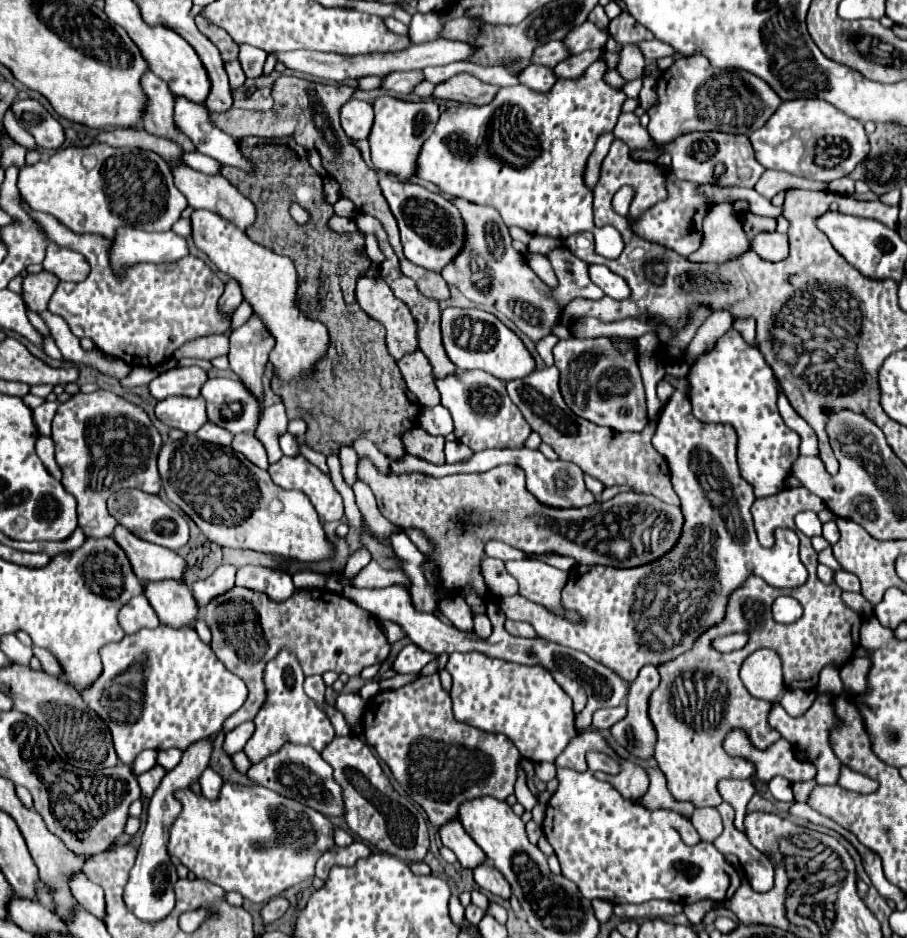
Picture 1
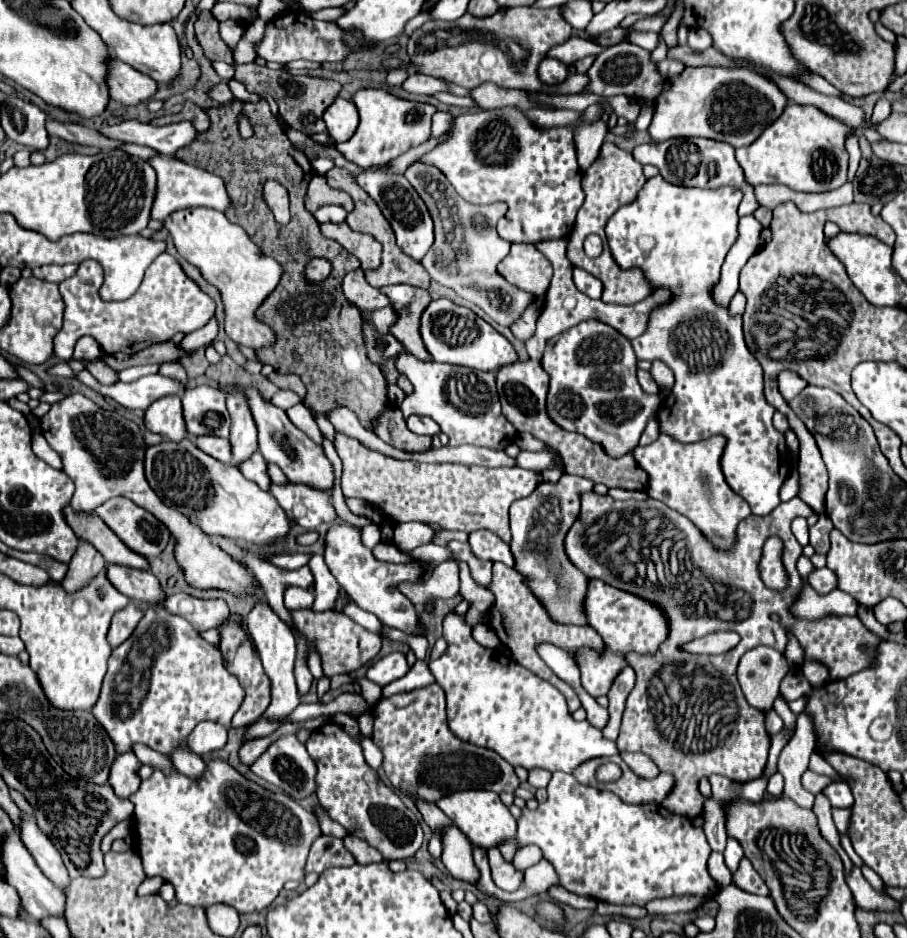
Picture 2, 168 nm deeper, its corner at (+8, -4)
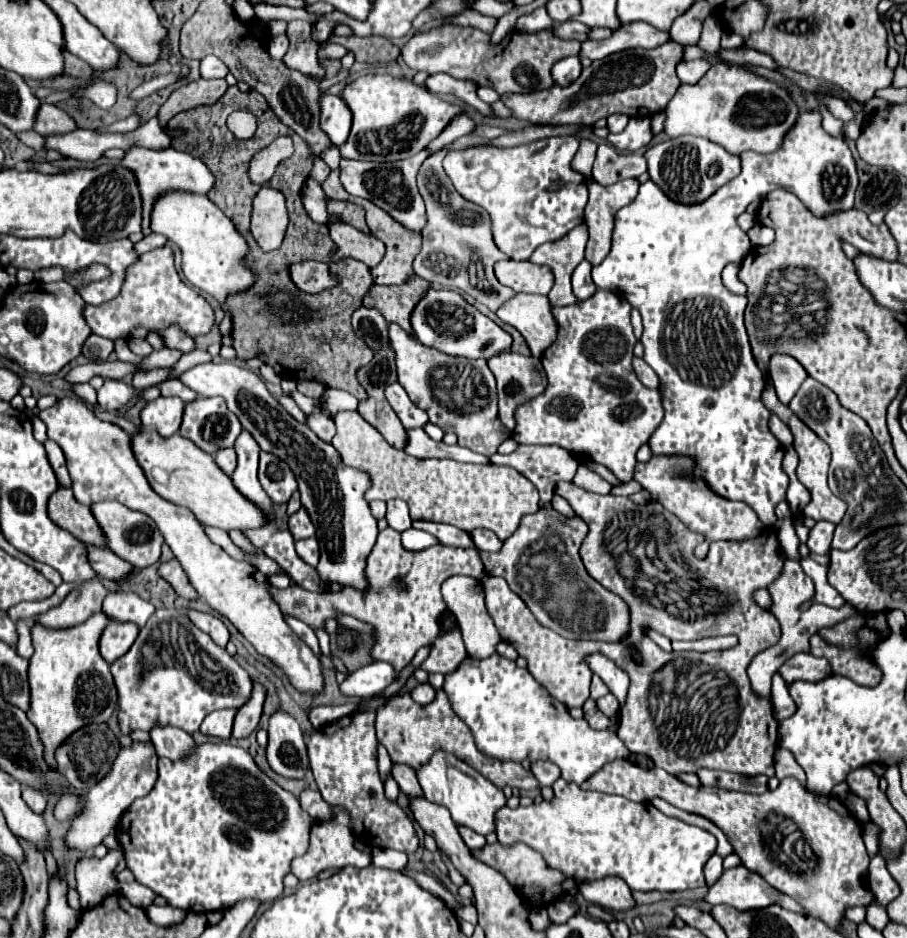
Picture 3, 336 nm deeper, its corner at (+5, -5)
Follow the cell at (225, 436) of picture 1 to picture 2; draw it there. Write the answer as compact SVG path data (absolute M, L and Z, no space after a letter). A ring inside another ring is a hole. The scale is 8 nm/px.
M196 438L194 442L202 452L210 454L212 458L216 458L224 464L230 464L232 454L230 454L230 442L228 440L224 440L224 438Z

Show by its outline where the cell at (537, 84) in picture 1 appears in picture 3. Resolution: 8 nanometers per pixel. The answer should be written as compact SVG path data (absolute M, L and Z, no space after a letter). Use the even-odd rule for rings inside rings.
M567 57L567 59L561 59L555 63L555 67L551 69L551 75L555 79L557 85L561 87L567 87L571 81L575 81L581 73L581 63L579 63L579 57Z

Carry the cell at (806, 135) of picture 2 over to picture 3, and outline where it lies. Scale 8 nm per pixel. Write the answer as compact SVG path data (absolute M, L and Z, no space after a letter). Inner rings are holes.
M819 111L801 113L795 127L787 131L787 137L783 137L783 143L777 151L767 155L747 151L739 157L743 165L739 177L723 185L703 203L675 203L657 187L657 183L651 179L645 181L639 187L635 201L617 211L611 251L603 263L593 269L593 281L599 289L623 291L625 299L635 309L639 309L643 317L643 359L665 385L661 393L665 417L649 439L653 455L681 453L695 457L699 463L695 475L701 475L707 485L721 497L747 503L757 513L759 521L771 527L777 521L775 507L785 499L789 483L785 471L781 469L785 451L769 431L771 411L767 411L761 401L765 379L763 371L755 363L743 325L747 299L725 289L721 283L721 271L727 263L743 259L751 249L747 233L737 225L737 217L749 203L755 199L765 199L773 189L783 187L797 195L801 203L817 217L823 217L831 211L847 211L853 207L857 167L847 143L825 133L821 127Z

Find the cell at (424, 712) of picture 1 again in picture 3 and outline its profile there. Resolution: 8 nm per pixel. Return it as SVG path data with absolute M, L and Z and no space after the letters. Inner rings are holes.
M411 677L407 681L407 685L399 693L395 693L385 707L381 707L377 711L377 719L375 719L377 739L379 739L381 745L385 745L393 763L407 763L411 769L417 771L423 763L429 763L429 759L437 751L447 751L447 753L457 755L465 763L469 763L475 771L479 771L485 779L489 779L499 789L503 789L507 785L509 787L521 787L523 785L523 789L535 789L537 787L537 781L533 779L531 771L525 771L519 763L491 759L475 747L475 741L473 741L469 727L453 713L451 703L447 699L447 693L443 689L437 689L435 699L431 703L427 703L427 705L415 703L409 697L409 689L415 687L415 683L417 681Z

